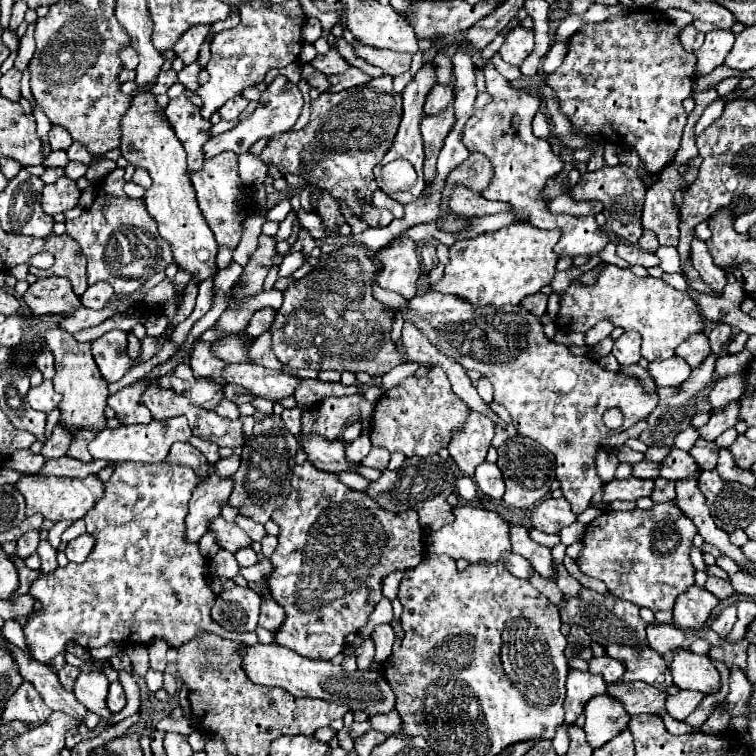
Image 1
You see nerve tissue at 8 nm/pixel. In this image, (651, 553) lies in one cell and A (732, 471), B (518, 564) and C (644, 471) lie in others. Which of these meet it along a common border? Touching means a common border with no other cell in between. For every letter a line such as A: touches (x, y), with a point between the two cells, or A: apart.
A: apart
B: apart
C: apart

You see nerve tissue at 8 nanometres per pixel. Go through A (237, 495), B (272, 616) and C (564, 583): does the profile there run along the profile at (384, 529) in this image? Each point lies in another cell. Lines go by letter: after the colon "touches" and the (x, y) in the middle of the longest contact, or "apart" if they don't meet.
A: touches (287, 495)
B: touches (284, 613)
C: apart

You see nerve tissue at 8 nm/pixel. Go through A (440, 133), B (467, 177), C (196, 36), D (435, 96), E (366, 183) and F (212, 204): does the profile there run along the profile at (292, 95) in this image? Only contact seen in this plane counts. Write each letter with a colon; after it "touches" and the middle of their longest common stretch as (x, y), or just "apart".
A: apart
B: apart
C: apart
D: apart
E: touches (279, 133)
F: touches (222, 152)

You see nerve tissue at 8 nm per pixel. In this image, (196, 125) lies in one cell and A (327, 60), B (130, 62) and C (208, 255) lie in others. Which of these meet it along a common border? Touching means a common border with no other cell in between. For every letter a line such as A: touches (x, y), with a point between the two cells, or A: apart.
A: apart
B: apart
C: touches (178, 140)

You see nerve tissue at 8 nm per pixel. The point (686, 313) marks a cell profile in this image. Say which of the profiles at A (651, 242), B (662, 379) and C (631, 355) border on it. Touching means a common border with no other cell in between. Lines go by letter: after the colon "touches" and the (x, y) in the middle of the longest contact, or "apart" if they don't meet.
A: apart
B: touches (661, 359)
C: touches (641, 340)

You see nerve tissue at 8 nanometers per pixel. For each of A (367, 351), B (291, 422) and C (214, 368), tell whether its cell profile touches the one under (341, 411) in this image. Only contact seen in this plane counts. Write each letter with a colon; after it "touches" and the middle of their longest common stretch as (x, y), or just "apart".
A: apart
B: touches (301, 420)
C: apart

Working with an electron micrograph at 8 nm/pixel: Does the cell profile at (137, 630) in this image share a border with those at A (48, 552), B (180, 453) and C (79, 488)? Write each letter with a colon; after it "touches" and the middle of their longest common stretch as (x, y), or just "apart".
A: touches (49, 571)
B: touches (186, 467)
C: touches (95, 501)

